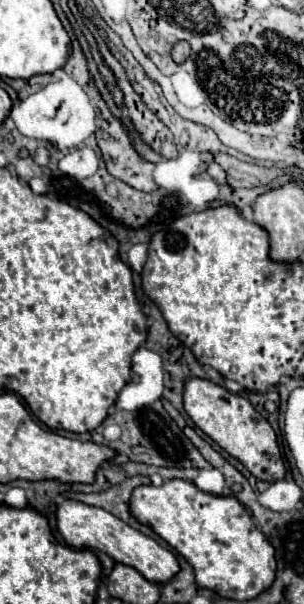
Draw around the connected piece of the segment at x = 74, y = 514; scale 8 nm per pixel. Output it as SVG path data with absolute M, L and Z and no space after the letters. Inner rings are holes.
M65 500L63 504L57 506L55 514L57 514L57 530L71 548L101 550L101 552L109 554L115 562L133 566L149 582L155 582L155 584L165 584L179 570L177 558L173 556L173 552L159 546L153 538L141 534L139 530L131 528L129 524L121 522L117 516L109 514L107 510L101 510L97 506L89 506L89 504L77 502L77 500Z

